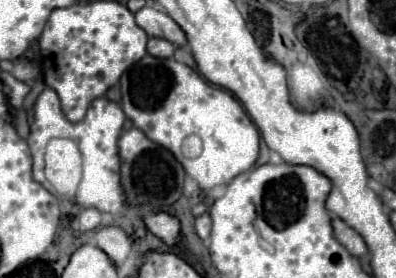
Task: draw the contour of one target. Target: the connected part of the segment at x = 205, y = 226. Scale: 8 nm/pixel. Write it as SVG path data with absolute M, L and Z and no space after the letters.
M203 213L195 219L195 229L197 229L197 235L201 239L209 239L209 231L211 231L211 217L209 213Z

